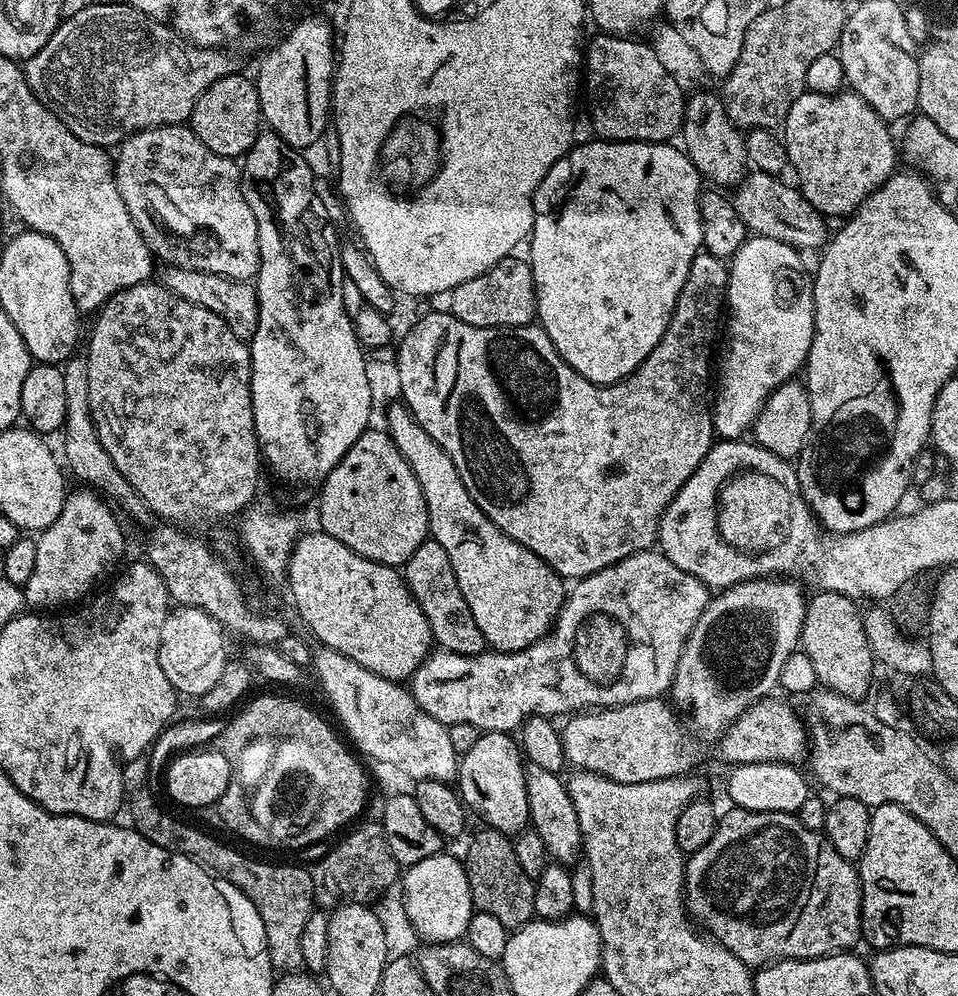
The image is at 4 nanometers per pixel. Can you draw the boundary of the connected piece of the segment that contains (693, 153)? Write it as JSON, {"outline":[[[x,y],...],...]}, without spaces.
{"outline":[[[696,92],[687,97],[684,106],[683,151],[688,153],[690,162],[705,181],[713,180],[713,185],[735,186],[744,179],[750,165],[745,144],[745,133],[736,127],[724,109],[724,101],[712,92]]]}

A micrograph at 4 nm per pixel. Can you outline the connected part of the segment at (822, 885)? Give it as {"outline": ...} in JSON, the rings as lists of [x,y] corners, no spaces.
{"outline":[[[729,807],[729,812],[719,817],[714,834],[702,850],[691,853],[684,866],[684,902],[688,915],[711,939],[749,966],[763,966],[777,960],[813,960],[819,956],[831,956],[834,952],[855,949],[856,939],[861,939],[860,930],[860,877],[853,861],[842,858],[828,841],[823,831],[811,832],[802,826],[799,815],[790,812],[755,812],[745,808]]]}

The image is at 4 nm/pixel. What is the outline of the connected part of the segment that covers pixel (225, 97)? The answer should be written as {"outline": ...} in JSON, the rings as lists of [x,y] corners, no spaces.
{"outline":[[[233,74],[226,78],[218,78],[192,111],[190,127],[196,137],[202,141],[214,154],[219,156],[243,157],[245,152],[254,146],[254,138],[262,131],[260,103],[256,93],[255,83],[241,74]]]}

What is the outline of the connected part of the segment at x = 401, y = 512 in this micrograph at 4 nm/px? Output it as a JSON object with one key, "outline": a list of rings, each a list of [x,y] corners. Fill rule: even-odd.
{"outline":[[[369,430],[362,433],[358,442],[346,450],[342,462],[330,470],[330,474],[319,485],[320,492],[320,524],[319,527],[326,534],[338,538],[350,550],[359,556],[370,558],[379,564],[402,566],[422,546],[422,542],[429,539],[428,515],[426,502],[422,498],[422,490],[418,486],[418,478],[414,478],[414,470],[406,466],[406,458],[398,454],[398,446],[388,437],[387,431]]]}

